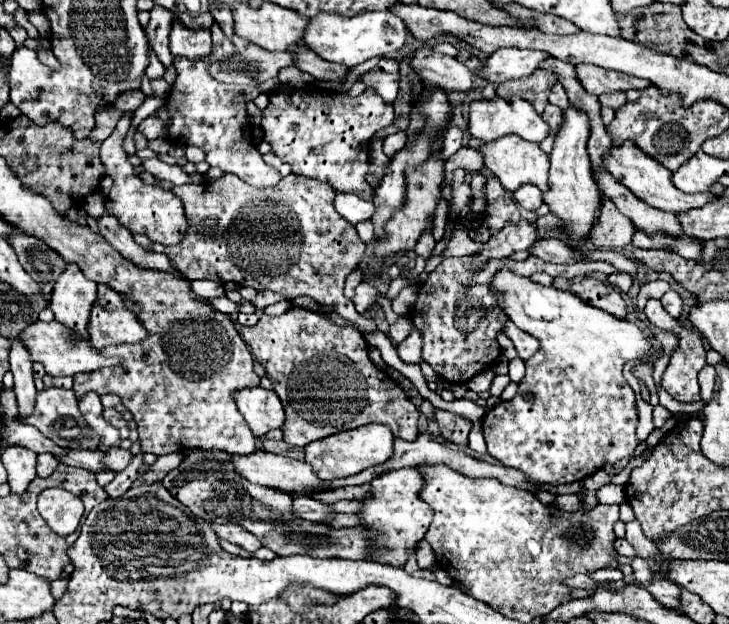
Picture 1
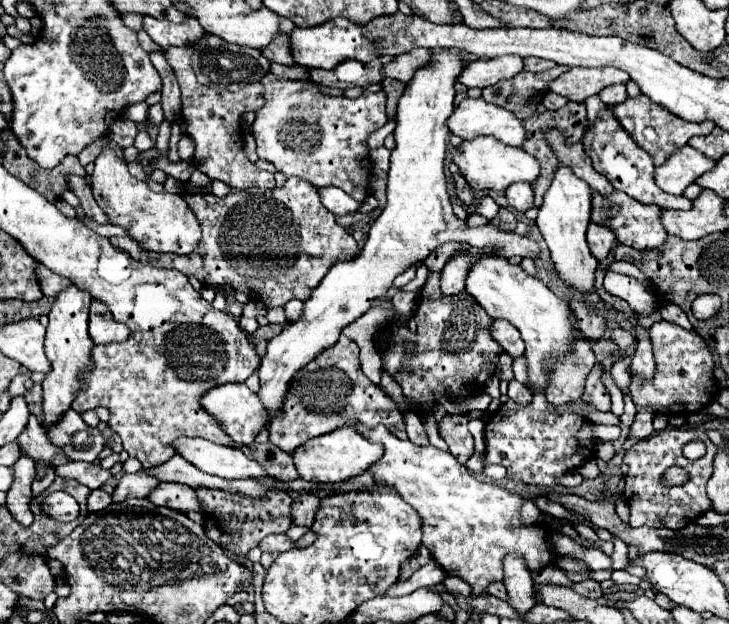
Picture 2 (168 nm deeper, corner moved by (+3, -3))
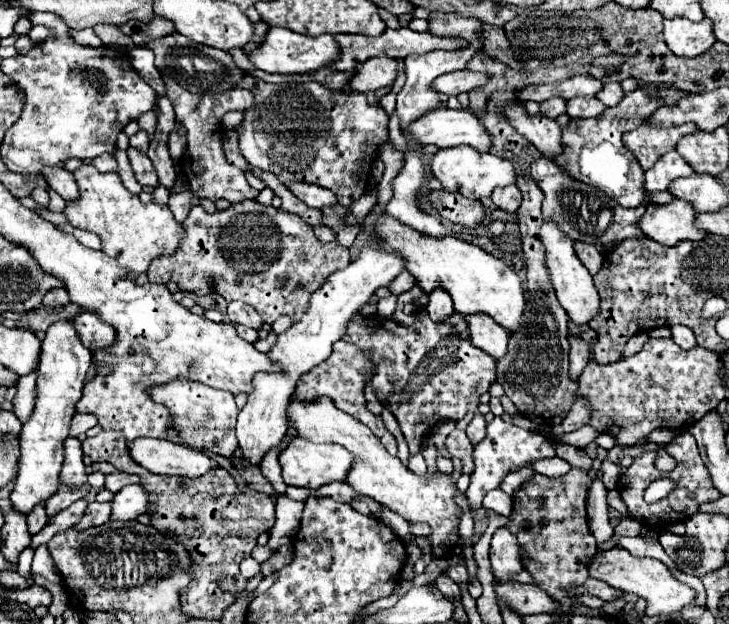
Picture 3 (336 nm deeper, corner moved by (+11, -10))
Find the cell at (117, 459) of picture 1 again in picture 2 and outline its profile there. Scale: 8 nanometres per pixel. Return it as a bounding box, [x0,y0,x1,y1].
[55,462,111,490]

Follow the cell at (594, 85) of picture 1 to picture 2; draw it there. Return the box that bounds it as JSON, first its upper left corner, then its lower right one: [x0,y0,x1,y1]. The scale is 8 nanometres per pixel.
[549,68,629,102]

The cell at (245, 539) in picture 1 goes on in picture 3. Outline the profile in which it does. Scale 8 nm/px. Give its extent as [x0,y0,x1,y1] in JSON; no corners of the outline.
[241,557,259,579]

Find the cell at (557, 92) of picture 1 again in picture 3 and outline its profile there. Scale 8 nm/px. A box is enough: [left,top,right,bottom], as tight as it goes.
[541,97,567,119]

